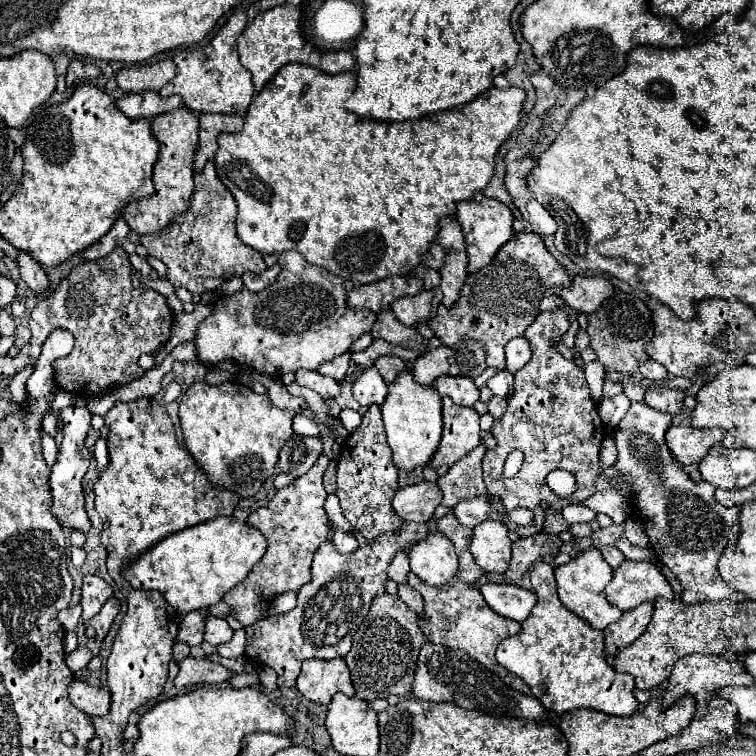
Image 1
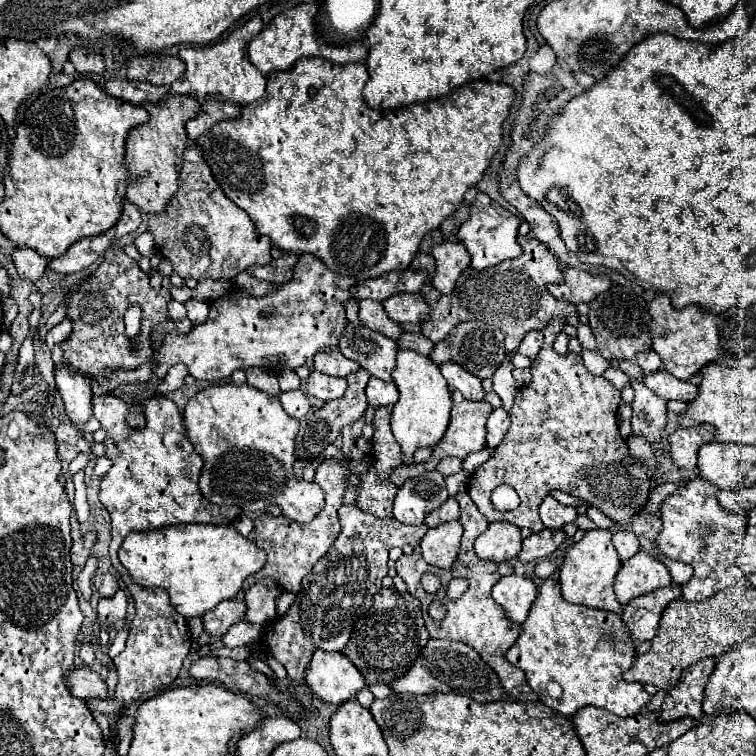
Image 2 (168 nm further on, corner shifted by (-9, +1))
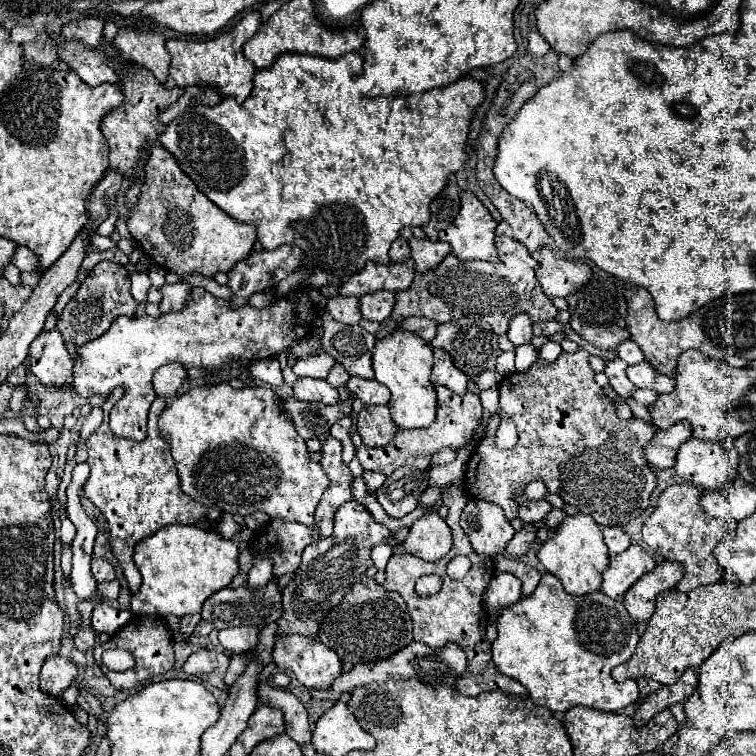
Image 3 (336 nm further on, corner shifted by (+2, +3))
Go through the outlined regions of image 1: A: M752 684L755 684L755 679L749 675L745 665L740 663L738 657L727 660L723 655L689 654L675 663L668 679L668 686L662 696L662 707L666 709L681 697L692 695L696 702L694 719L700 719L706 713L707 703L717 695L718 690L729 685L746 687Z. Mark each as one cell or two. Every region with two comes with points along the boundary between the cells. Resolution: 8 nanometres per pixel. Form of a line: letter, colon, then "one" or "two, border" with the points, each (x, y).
A: one

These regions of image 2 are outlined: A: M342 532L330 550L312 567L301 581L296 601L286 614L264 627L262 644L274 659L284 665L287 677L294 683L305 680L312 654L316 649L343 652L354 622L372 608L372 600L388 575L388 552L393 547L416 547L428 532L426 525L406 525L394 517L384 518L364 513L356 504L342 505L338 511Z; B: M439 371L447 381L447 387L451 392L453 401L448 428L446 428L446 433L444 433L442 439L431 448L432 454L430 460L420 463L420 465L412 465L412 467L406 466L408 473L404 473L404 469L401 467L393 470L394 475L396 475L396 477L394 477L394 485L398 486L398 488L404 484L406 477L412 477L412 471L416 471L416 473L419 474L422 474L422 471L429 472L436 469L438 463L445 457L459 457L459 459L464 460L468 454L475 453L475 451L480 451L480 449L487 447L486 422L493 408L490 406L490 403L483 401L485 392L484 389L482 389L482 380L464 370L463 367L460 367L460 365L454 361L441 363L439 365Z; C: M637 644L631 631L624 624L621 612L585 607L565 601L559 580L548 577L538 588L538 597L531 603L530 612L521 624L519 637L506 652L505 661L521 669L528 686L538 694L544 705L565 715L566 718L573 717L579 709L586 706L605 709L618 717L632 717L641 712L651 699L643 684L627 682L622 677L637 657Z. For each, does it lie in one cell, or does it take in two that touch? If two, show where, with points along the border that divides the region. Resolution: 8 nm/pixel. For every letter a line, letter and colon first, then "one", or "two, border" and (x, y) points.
A: one
B: two, border (451, 392), (457, 390), (470, 400), (482, 401)
C: one

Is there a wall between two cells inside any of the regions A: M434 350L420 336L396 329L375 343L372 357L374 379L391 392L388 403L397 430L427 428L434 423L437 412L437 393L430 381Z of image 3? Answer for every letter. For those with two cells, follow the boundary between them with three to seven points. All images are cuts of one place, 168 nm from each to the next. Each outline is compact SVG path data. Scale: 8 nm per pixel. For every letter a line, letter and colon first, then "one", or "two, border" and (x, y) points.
A: one

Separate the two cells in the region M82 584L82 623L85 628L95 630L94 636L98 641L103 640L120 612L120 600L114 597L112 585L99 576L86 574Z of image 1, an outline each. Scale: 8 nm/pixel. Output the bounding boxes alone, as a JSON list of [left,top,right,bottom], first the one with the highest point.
[[81,574,114,621],[82,597,120,641]]

